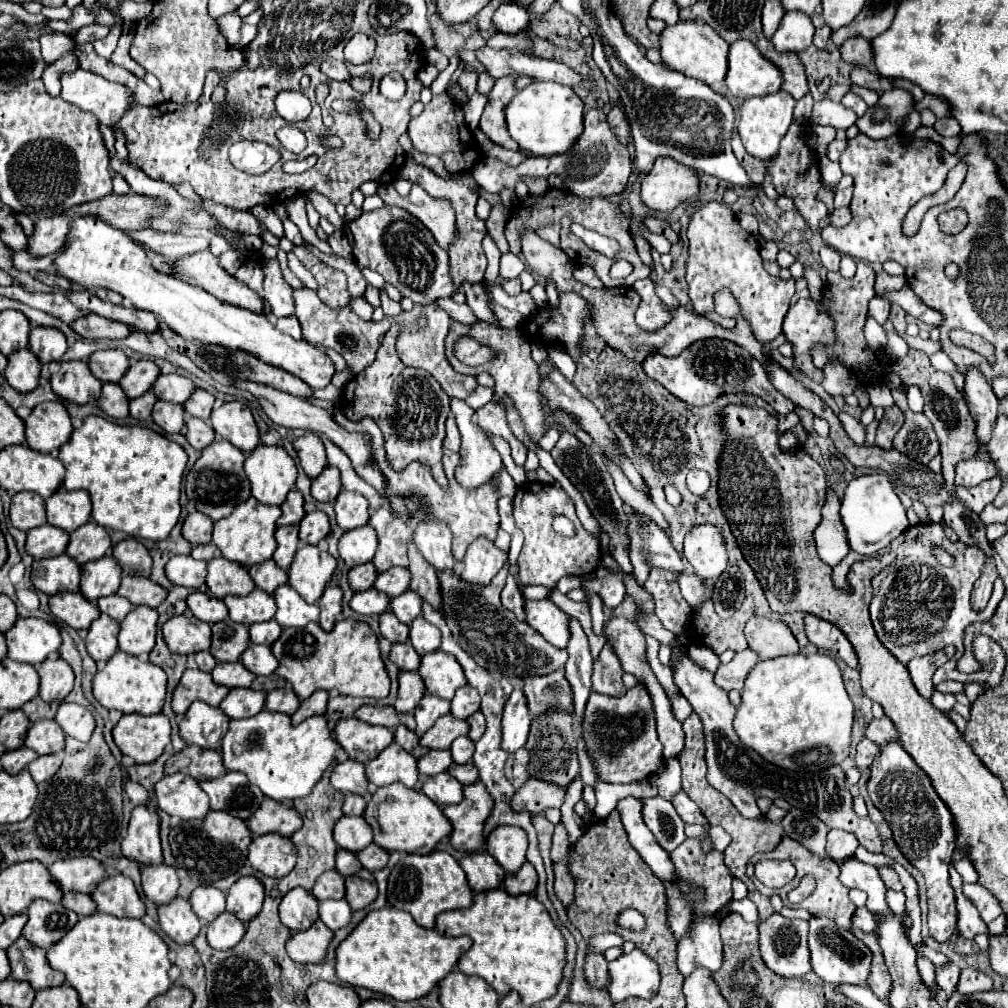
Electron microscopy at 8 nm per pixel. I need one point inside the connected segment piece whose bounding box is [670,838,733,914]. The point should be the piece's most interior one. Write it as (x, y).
(707, 870)

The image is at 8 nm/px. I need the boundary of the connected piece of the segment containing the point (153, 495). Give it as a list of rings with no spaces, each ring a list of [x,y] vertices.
[[[88,416],[84,424],[72,432],[70,440],[60,448],[58,460],[66,468],[64,488],[86,490],[92,500],[92,520],[104,528],[122,530],[132,538],[166,540],[180,518],[180,484],[188,462],[184,448],[142,426],[120,426],[102,416]]]

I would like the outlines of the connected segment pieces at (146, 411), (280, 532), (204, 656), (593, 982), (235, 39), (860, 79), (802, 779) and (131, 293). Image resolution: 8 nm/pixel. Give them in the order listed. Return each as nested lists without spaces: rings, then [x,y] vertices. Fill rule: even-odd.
[[[146,392],[134,400],[130,400],[130,416],[136,420],[148,420],[152,414],[152,406],[158,398],[154,396],[154,392]]]
[[[282,526],[282,528],[276,528],[276,534],[274,534],[276,542],[278,542],[278,548],[272,556],[272,560],[278,564],[278,568],[290,568],[292,564],[292,558],[298,550],[298,528],[296,526]]]
[[[198,652],[196,654],[196,664],[198,664],[198,668],[202,670],[202,672],[212,672],[212,668],[216,666],[216,660],[214,660],[214,656],[210,654],[210,652]]]
[[[590,954],[586,956],[584,964],[584,978],[592,988],[602,990],[608,984],[608,962],[602,954]]]
[[[230,12],[230,14],[226,14],[226,16],[220,16],[216,22],[218,22],[218,28],[224,32],[226,40],[230,42],[230,46],[242,50],[242,46],[238,44],[238,42],[240,42],[240,26],[242,26],[242,18],[240,18],[236,12]]]
[[[854,68],[850,76],[852,76],[852,82],[854,82],[856,86],[876,90],[878,94],[880,94],[880,92],[886,92],[886,90],[890,90],[890,88],[894,88],[890,80],[878,76],[876,72],[872,72],[872,70],[868,70],[868,68]]]
[[[682,654],[676,662],[670,662],[670,670],[674,674],[674,684],[678,686],[680,694],[692,704],[694,712],[700,716],[702,720],[702,726],[704,726],[704,736],[706,736],[706,764],[708,764],[708,782],[718,790],[722,792],[734,806],[740,814],[744,816],[752,816],[752,796],[760,798],[760,796],[766,796],[766,798],[784,798],[790,806],[798,808],[798,810],[810,810],[814,812],[814,816],[818,816],[828,828],[840,828],[840,830],[846,830],[850,834],[854,834],[858,838],[858,842],[868,848],[868,852],[882,852],[882,838],[880,838],[880,832],[878,828],[874,826],[874,822],[870,818],[860,818],[856,816],[854,808],[852,808],[852,794],[850,794],[850,786],[846,784],[846,776],[844,776],[844,770],[840,766],[834,766],[834,770],[822,770],[822,772],[790,772],[790,770],[784,770],[784,768],[778,768],[766,760],[762,760],[762,756],[758,756],[754,750],[746,748],[740,740],[738,740],[738,734],[734,732],[732,728],[732,718],[736,714],[736,708],[730,704],[728,700],[728,692],[718,688],[714,684],[714,674],[700,668],[696,662],[690,660],[688,654]]]
[[[78,216],[72,220],[66,244],[54,260],[54,270],[82,288],[104,288],[122,294],[132,302],[134,308],[156,314],[186,340],[248,352],[270,366],[298,376],[314,390],[328,386],[330,378],[334,376],[334,364],[326,356],[324,348],[278,332],[264,314],[232,306],[218,300],[216,296],[210,296],[198,286],[154,270],[146,258],[146,252],[134,240],[130,240],[124,230],[116,230],[94,216]]]

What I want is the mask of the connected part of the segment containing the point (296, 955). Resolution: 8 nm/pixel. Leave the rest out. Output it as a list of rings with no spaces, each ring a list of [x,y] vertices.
[[[316,920],[312,928],[294,932],[286,942],[286,950],[294,962],[320,964],[326,956],[330,940],[332,940],[330,928],[326,928],[320,920]]]

